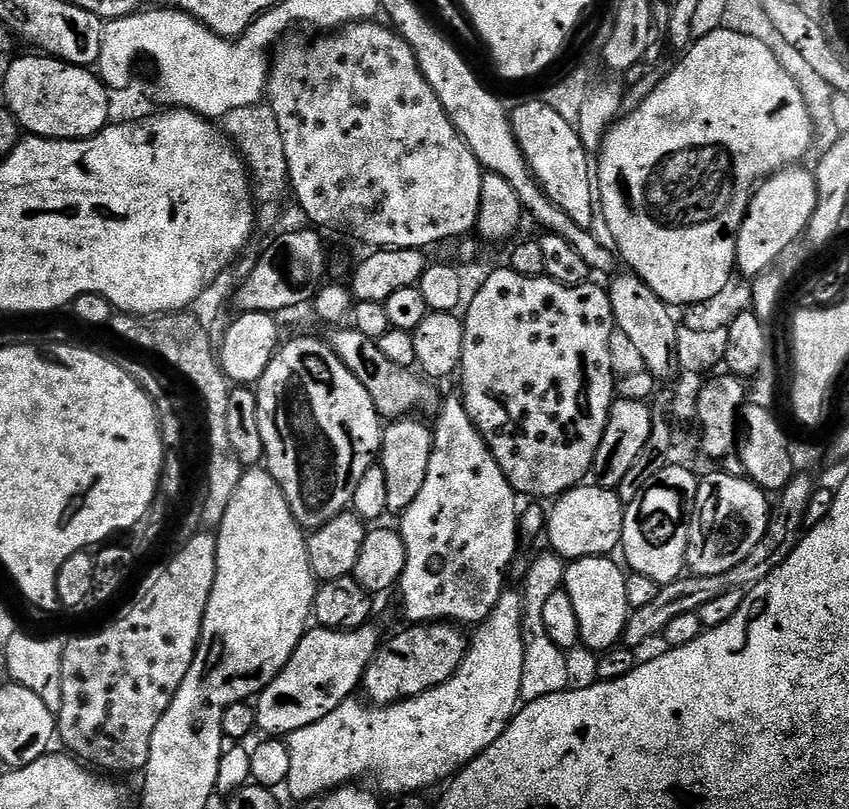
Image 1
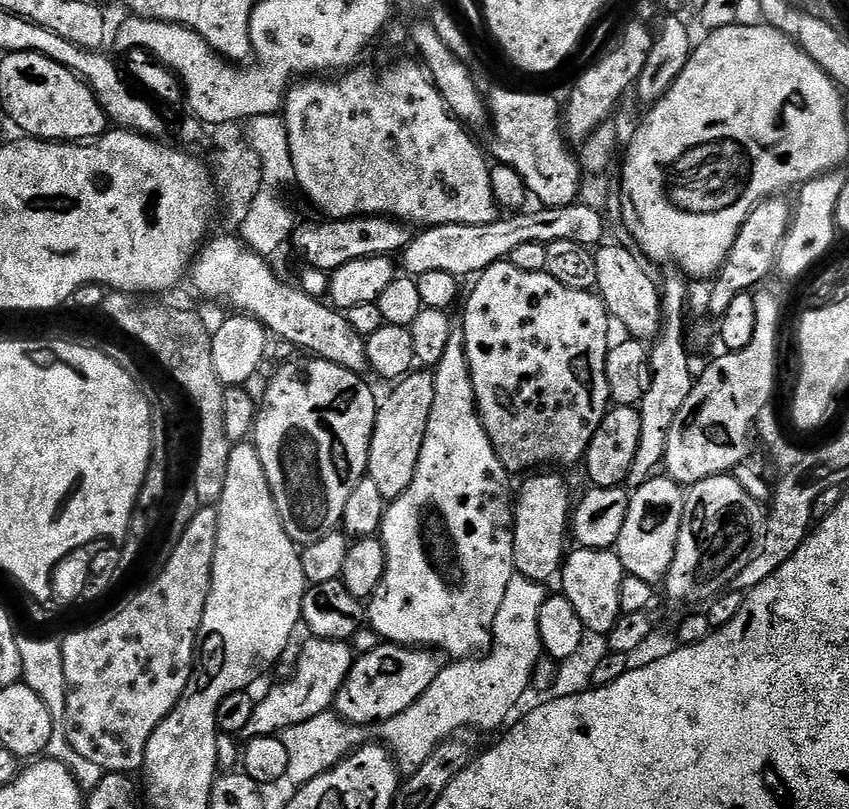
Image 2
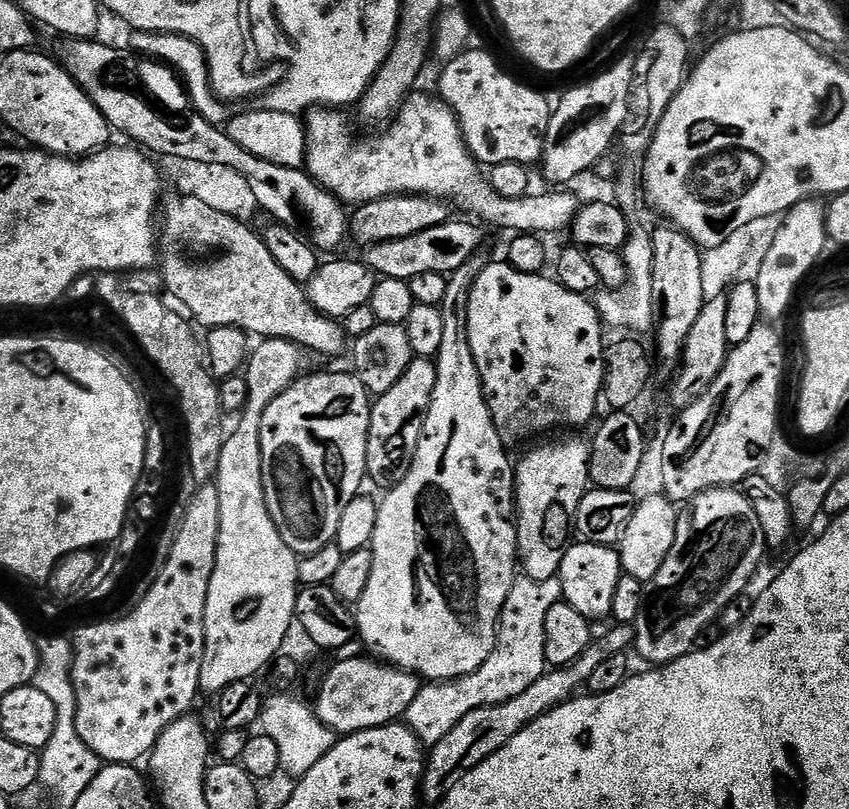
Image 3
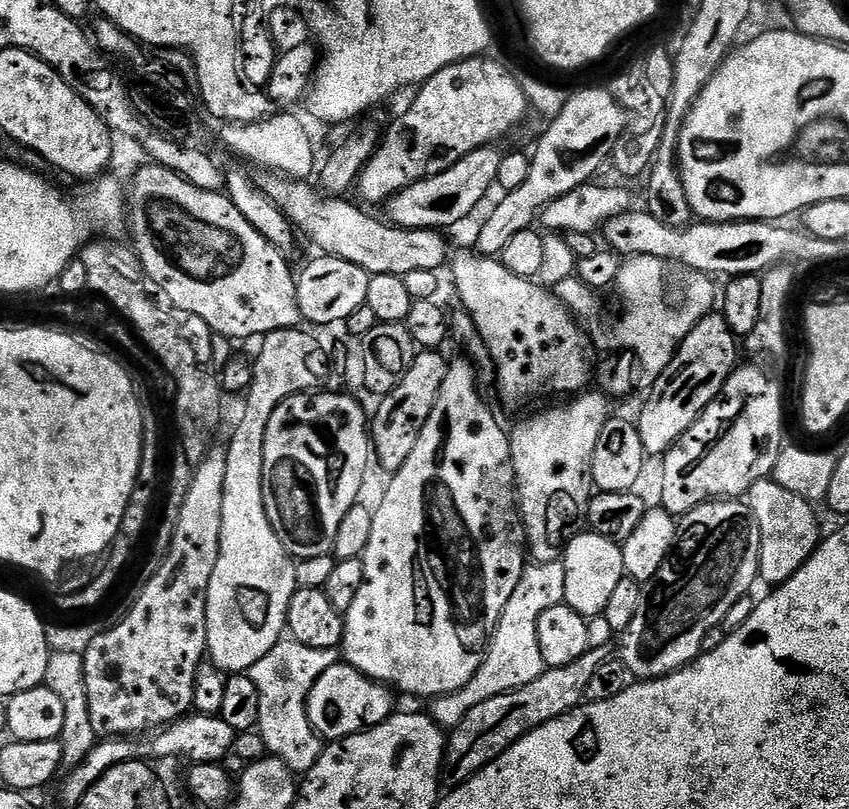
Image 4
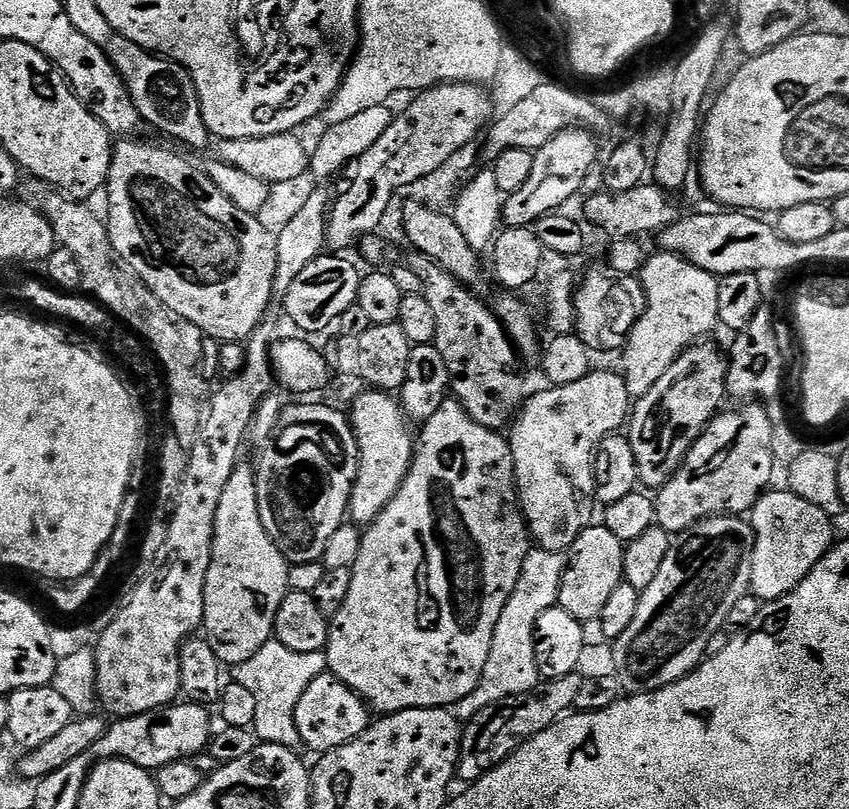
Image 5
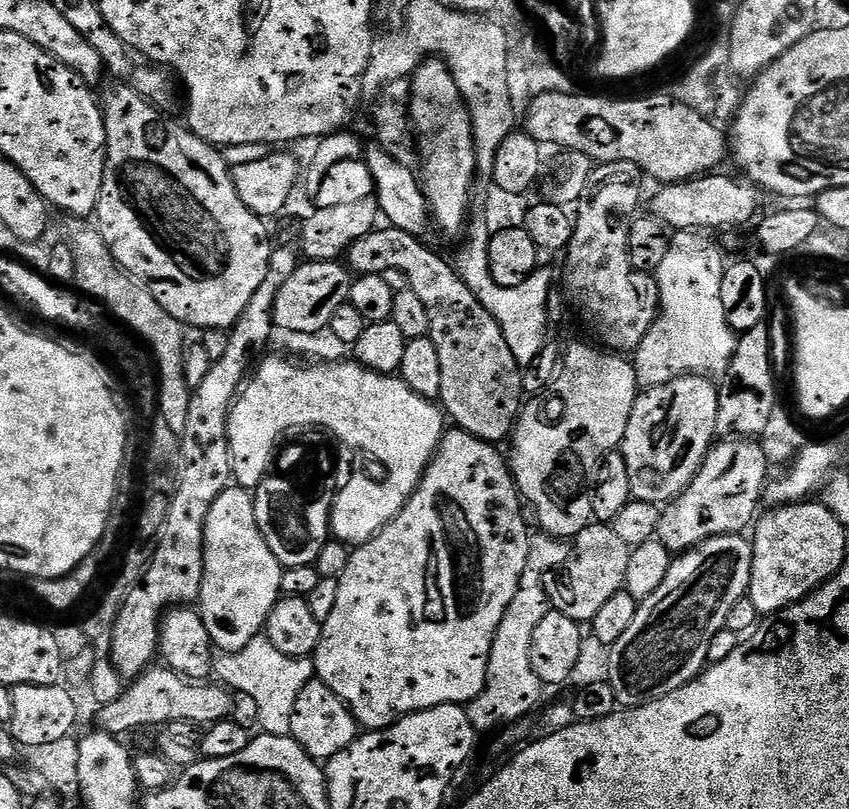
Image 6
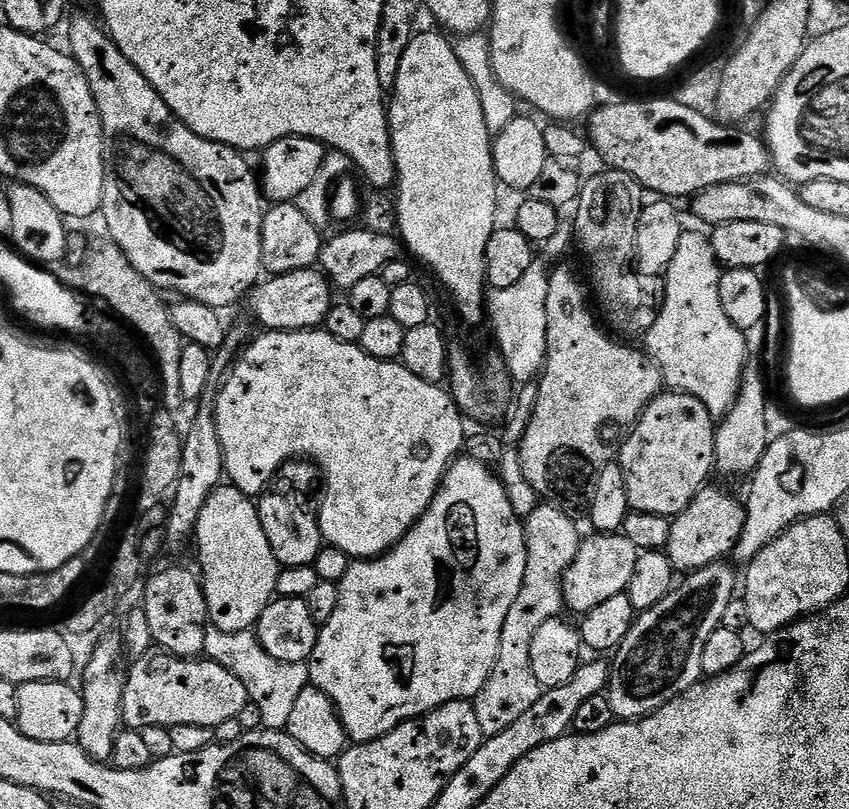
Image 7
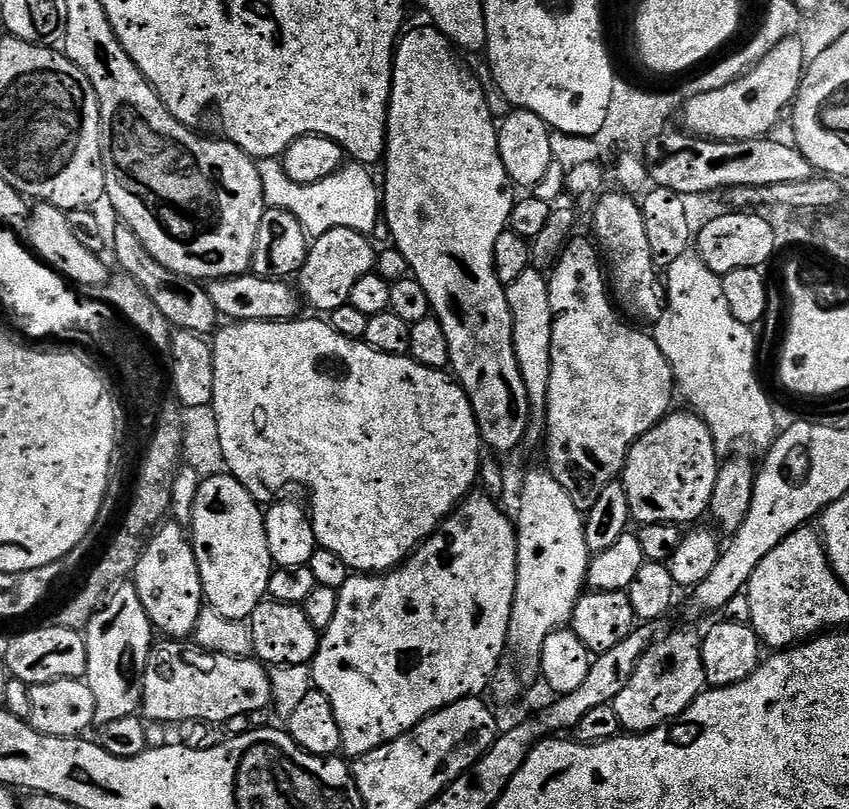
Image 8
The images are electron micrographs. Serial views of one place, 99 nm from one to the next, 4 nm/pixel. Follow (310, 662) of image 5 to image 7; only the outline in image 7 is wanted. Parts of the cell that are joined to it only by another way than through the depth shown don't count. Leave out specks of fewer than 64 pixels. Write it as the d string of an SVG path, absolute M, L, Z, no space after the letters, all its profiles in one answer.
M207 627L203 655L225 666L246 686L249 701L258 706L260 723L267 731L285 731L290 722L291 710L302 690L309 685L307 664L284 664L266 654L257 642L255 631L224 632Z

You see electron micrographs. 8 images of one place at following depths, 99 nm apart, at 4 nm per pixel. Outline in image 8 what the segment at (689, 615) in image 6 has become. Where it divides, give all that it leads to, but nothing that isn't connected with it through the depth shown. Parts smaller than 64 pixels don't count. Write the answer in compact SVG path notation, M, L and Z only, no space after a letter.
M680 628L669 636L661 635L642 654L642 658L636 664L636 669L630 674L626 686L612 699L611 706L614 714L618 714L618 722L625 733L635 734L637 732L649 732L655 728L661 728L673 720L677 720L682 713L696 701L697 696L705 691L706 681L704 678L704 667L700 657L701 637L696 636L692 628Z

